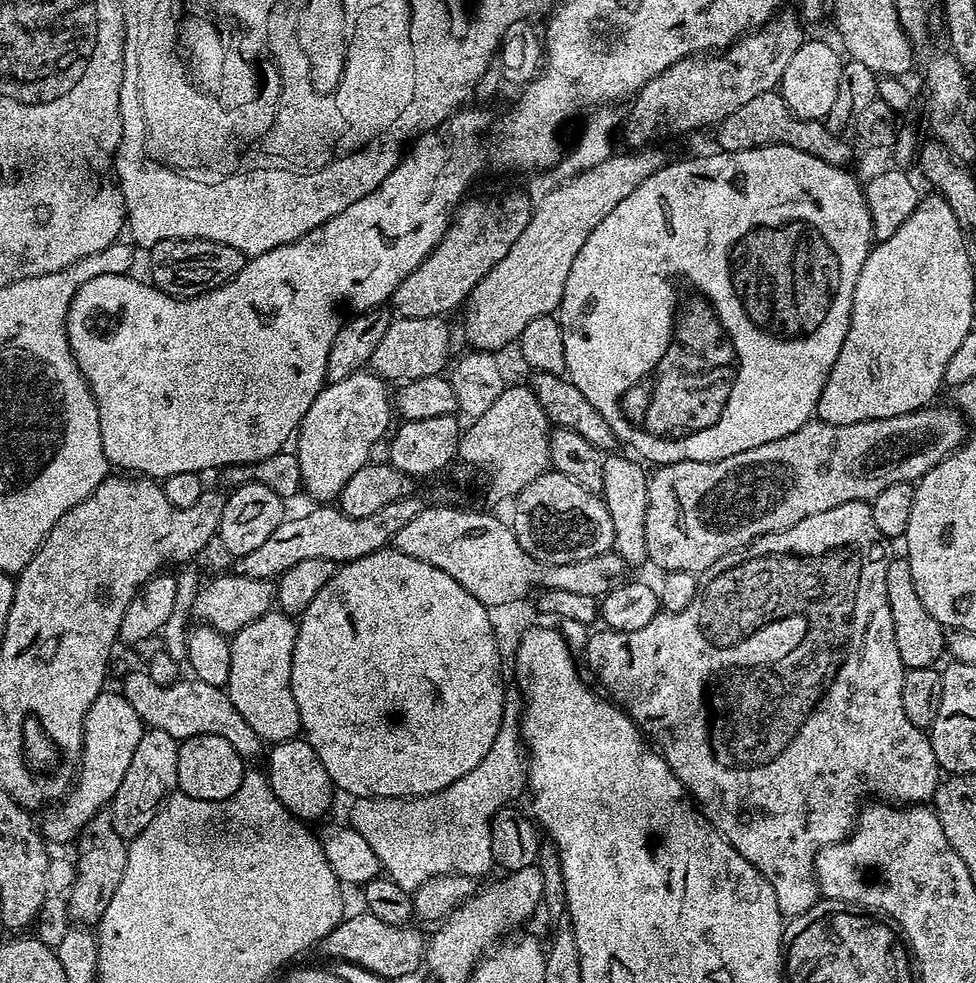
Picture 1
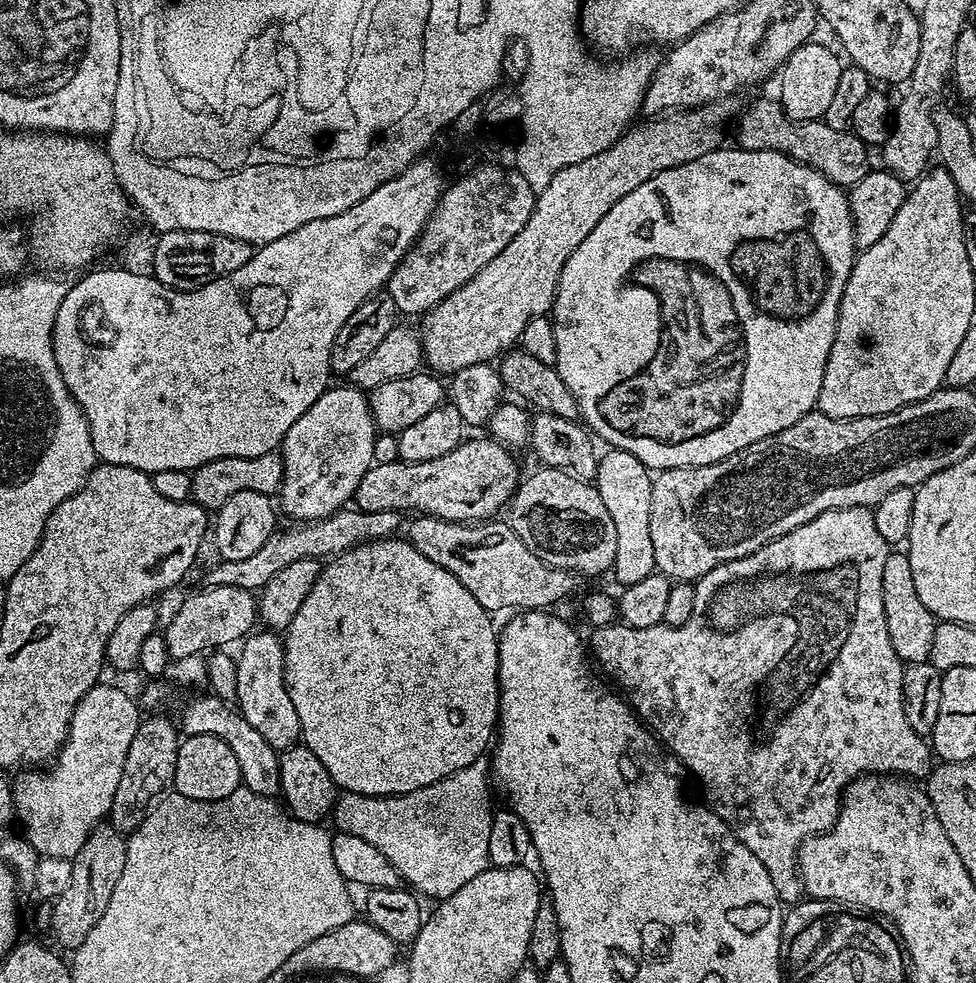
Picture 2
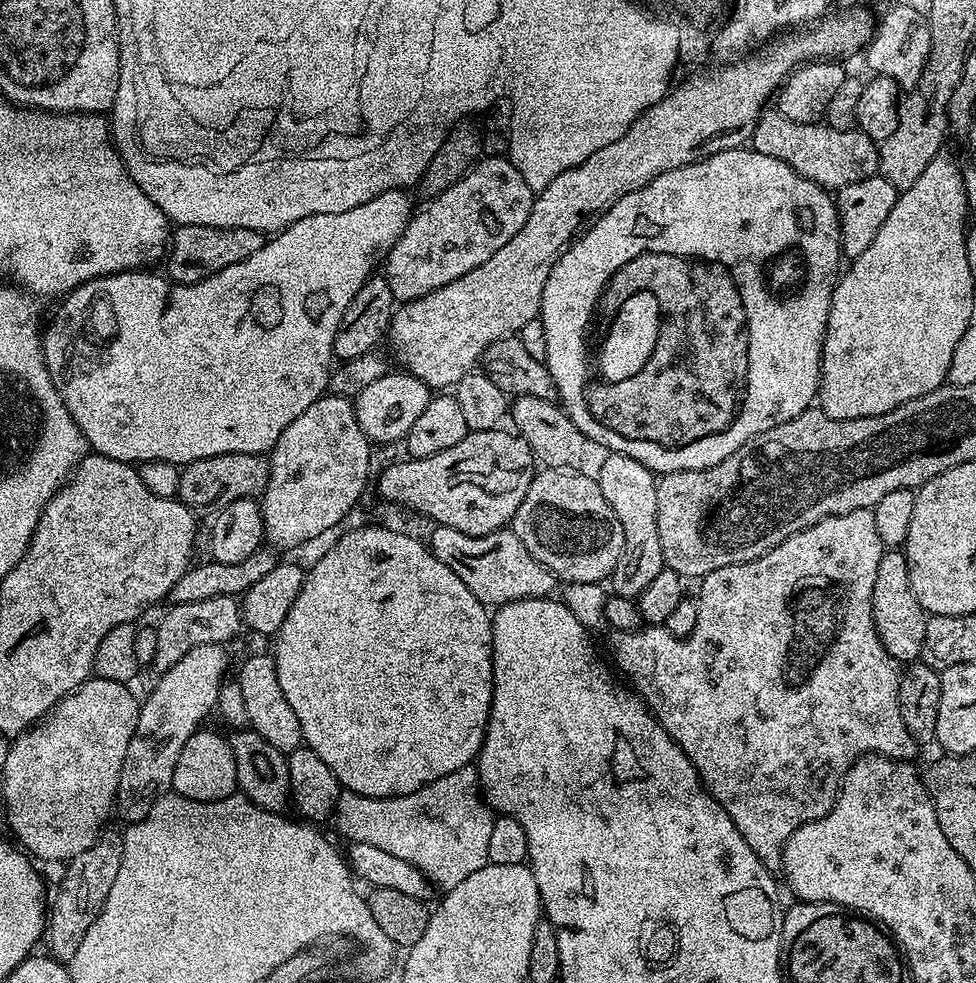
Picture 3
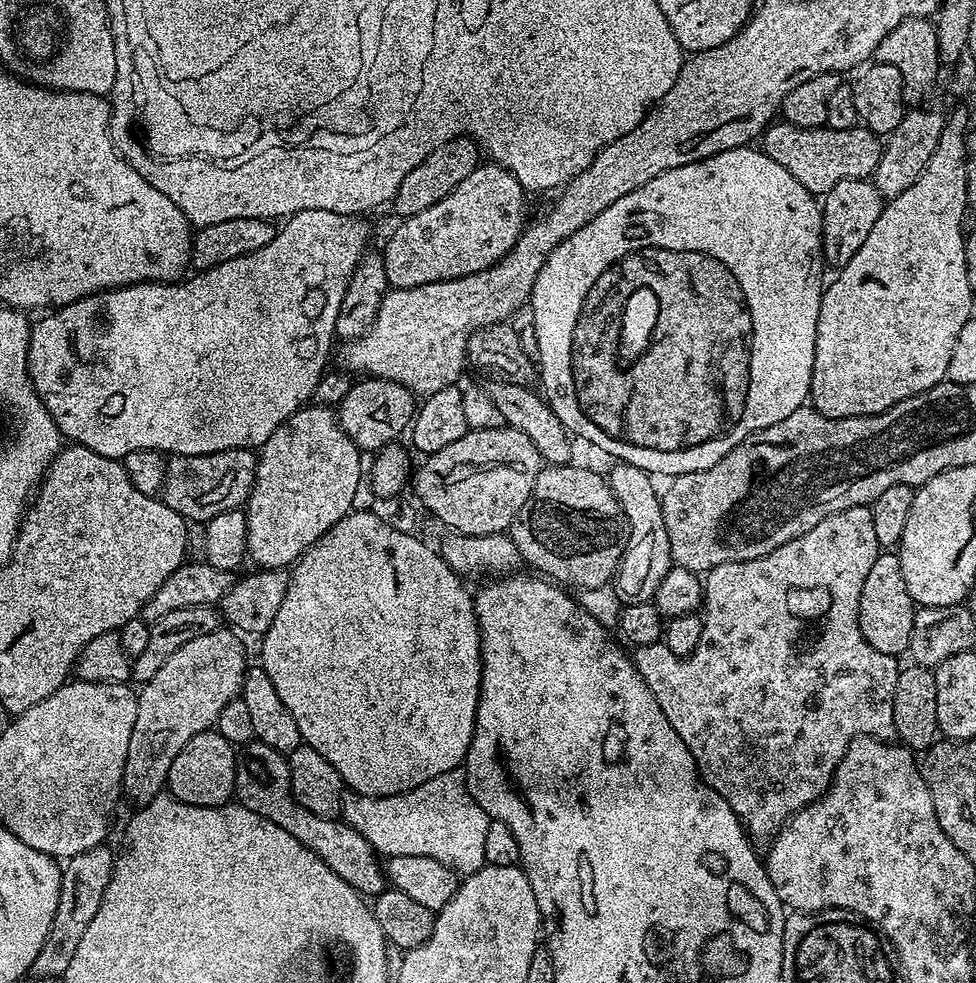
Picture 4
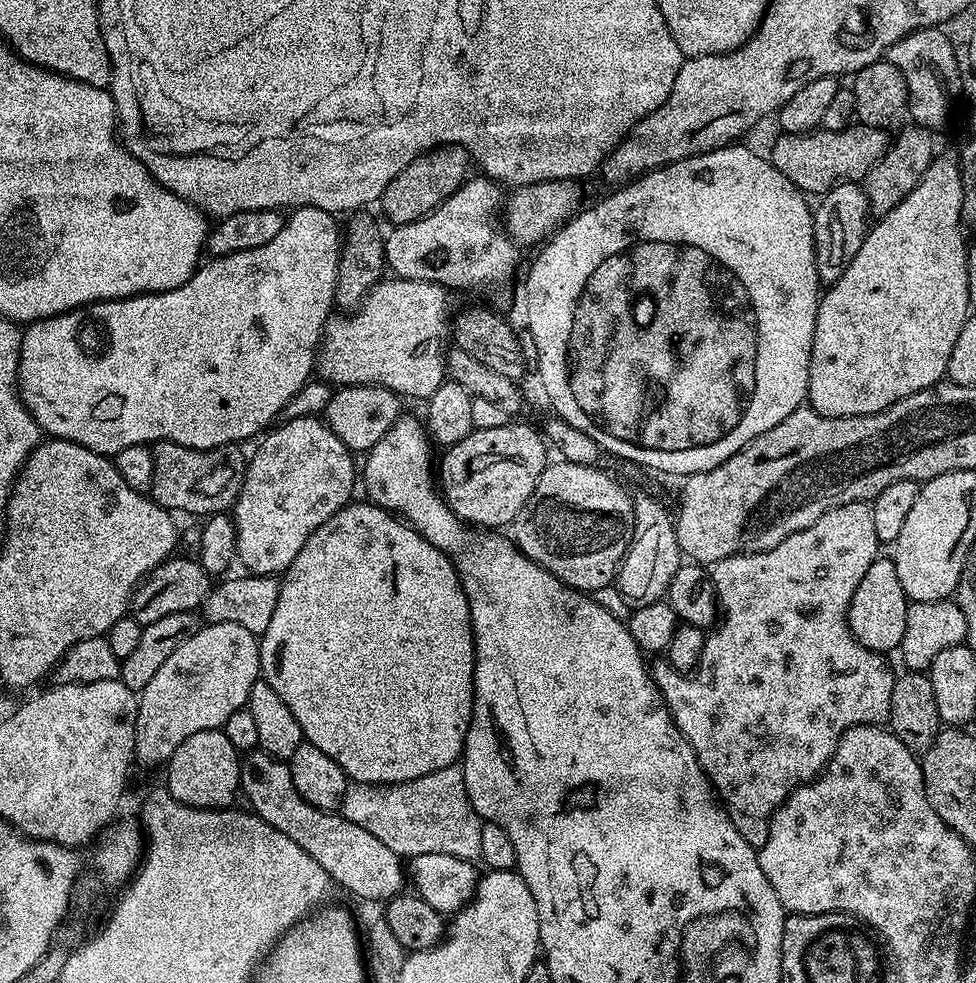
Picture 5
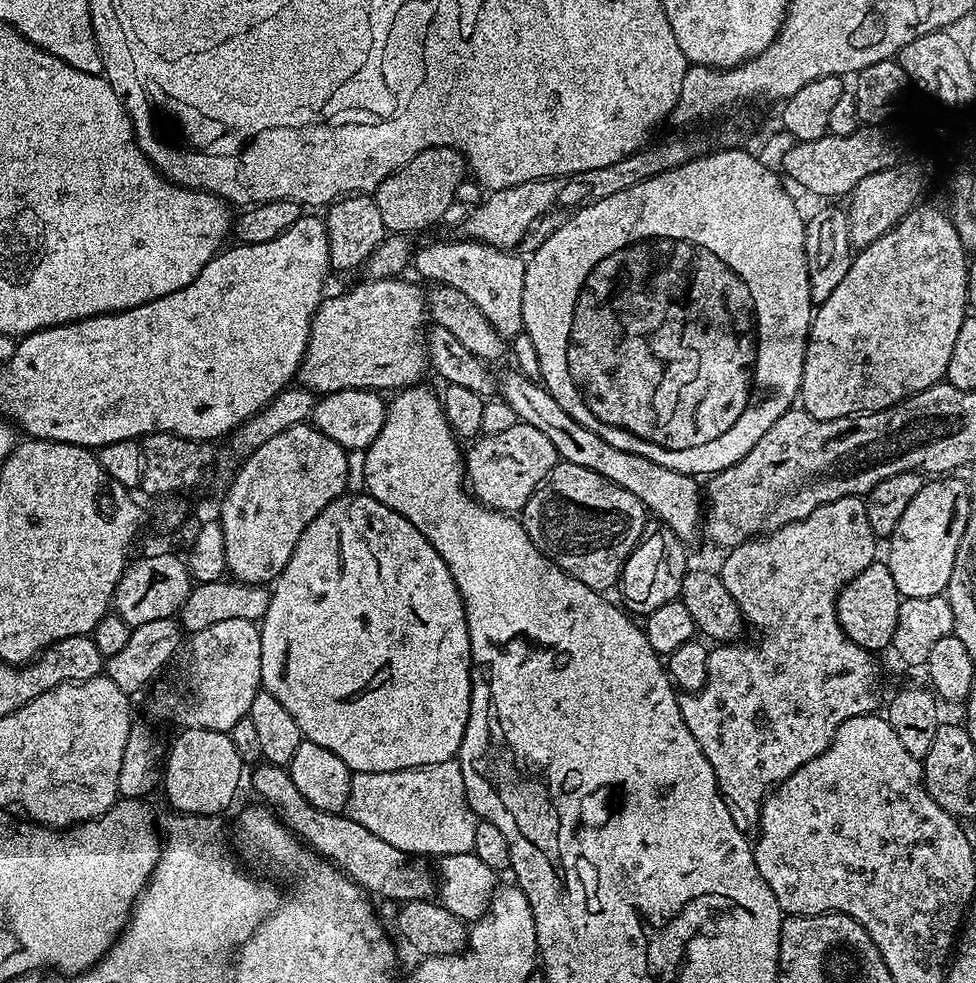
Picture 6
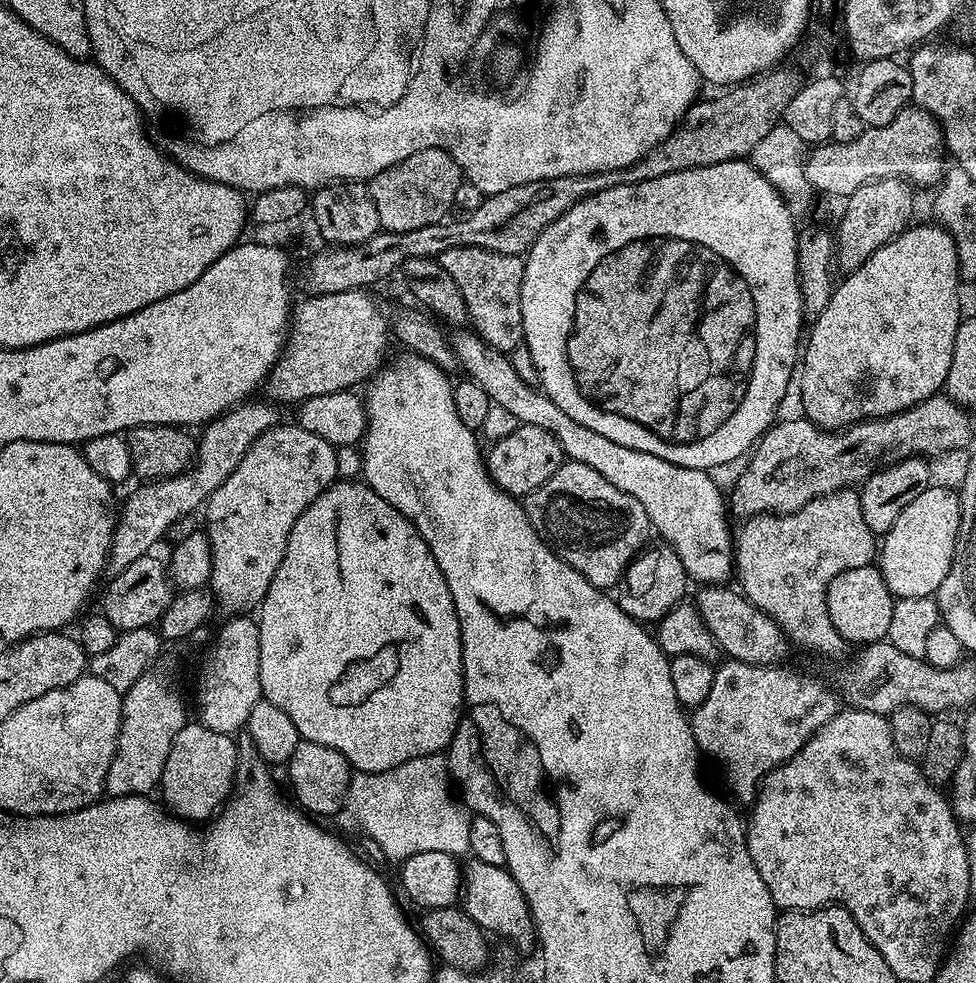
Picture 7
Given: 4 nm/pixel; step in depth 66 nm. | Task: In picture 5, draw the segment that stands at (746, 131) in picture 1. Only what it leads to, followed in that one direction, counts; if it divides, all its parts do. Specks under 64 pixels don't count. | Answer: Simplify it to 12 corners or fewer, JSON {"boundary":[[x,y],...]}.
{"boundary":[[784,132],[770,159],[805,194],[860,182],[889,133]]}

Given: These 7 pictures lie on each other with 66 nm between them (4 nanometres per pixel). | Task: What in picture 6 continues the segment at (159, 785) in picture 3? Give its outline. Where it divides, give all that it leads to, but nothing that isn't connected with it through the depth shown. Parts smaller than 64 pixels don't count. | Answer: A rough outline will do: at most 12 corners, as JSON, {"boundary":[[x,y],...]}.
{"boundary":[[259,625],[193,633],[153,714],[231,733],[262,691]]}

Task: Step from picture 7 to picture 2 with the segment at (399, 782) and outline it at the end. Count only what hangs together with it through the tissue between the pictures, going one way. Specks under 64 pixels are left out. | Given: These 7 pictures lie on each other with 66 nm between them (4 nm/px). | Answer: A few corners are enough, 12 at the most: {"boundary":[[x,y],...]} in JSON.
{"boundary":[[481,758],[401,796],[337,795],[336,832],[439,902],[490,867]]}

